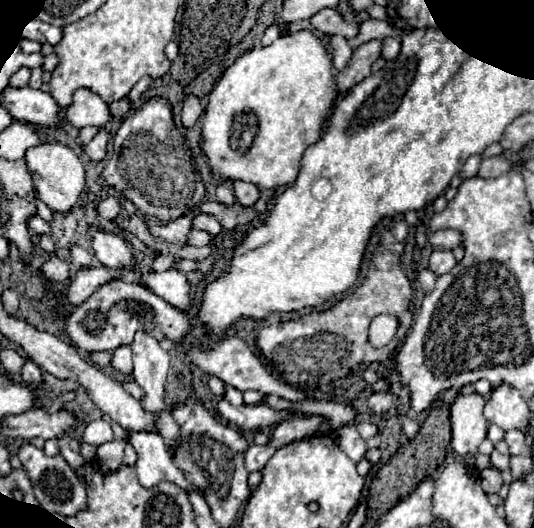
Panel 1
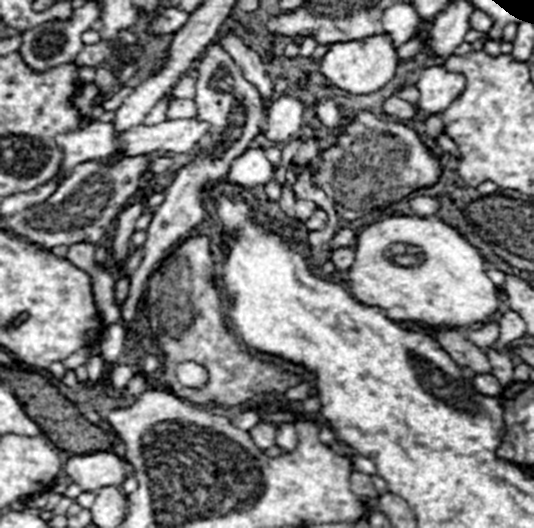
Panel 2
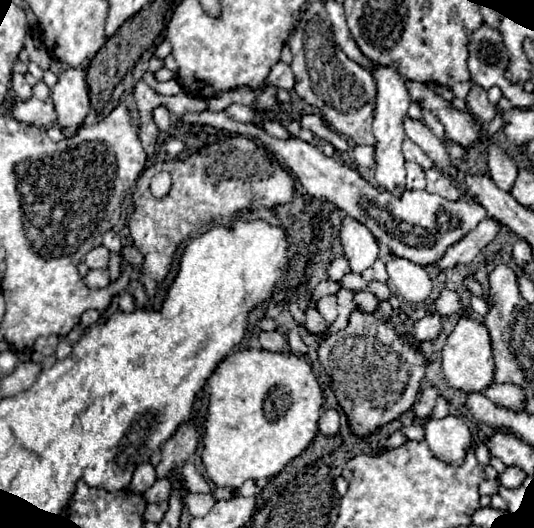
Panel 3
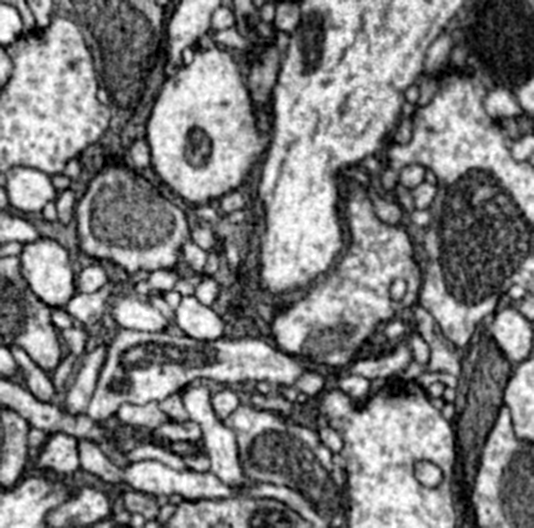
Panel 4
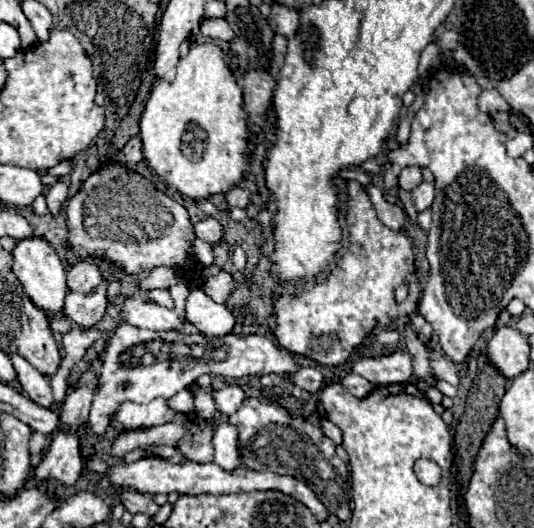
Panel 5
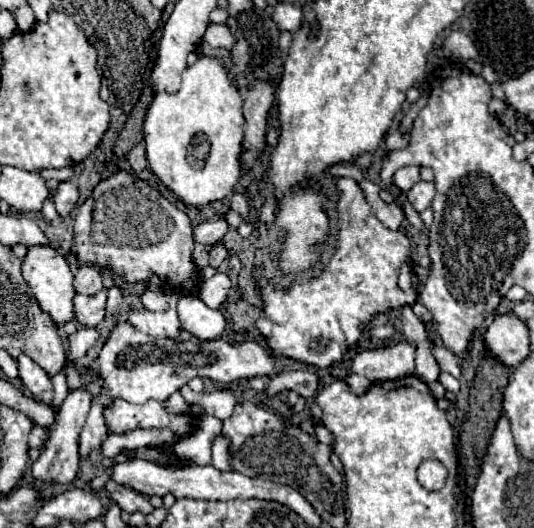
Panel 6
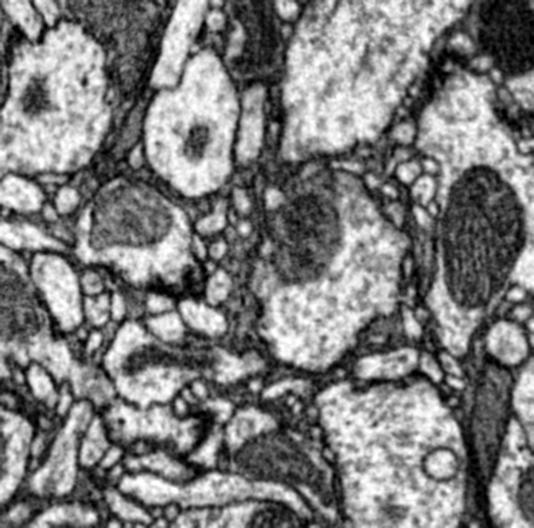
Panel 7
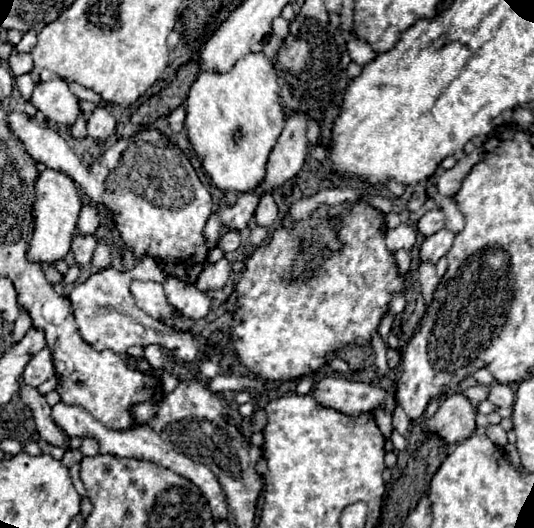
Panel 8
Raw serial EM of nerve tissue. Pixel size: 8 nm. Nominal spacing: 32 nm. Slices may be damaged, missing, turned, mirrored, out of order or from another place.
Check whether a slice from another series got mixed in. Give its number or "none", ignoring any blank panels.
none

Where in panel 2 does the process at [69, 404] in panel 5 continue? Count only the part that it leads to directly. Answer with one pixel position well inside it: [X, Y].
[249, 63]

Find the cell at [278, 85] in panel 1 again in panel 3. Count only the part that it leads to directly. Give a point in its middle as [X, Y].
[263, 404]

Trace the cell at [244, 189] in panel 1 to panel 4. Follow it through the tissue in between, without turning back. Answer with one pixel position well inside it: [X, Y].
[234, 201]

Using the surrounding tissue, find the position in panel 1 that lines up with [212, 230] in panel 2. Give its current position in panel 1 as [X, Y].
[245, 323]

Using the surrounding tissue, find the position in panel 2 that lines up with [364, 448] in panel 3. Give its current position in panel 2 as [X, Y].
[449, 168]

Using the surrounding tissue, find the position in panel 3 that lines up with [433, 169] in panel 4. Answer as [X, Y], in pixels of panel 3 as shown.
[78, 276]

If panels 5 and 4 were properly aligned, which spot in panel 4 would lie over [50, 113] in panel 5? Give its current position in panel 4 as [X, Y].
[54, 106]

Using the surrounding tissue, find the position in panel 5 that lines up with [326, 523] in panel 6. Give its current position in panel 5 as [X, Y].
[332, 514]

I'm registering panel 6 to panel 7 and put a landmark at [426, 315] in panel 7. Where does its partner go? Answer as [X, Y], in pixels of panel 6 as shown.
[425, 311]

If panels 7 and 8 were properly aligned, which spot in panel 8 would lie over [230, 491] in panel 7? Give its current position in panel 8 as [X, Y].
[151, 453]

